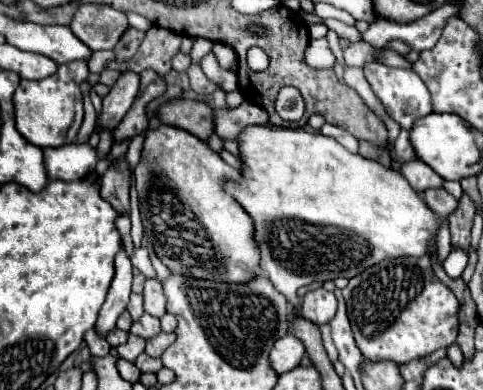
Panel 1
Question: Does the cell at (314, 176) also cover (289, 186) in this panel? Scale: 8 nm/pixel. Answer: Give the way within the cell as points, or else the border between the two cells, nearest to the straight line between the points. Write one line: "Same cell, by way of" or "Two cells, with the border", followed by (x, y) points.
Same cell, by way of (302, 185)

